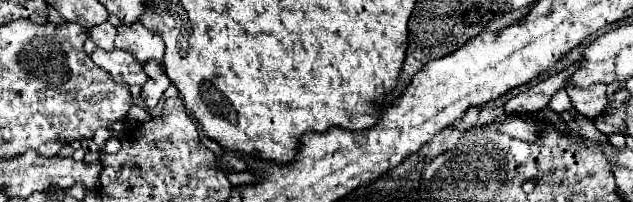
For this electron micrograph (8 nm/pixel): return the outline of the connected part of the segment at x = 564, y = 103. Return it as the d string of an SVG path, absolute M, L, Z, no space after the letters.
M561 90L561 92L555 92L555 96L551 98L549 106L553 108L553 112L561 114L561 112L565 112L565 110L569 110L569 108L571 108L571 100L569 100L567 92L565 92L565 90Z

